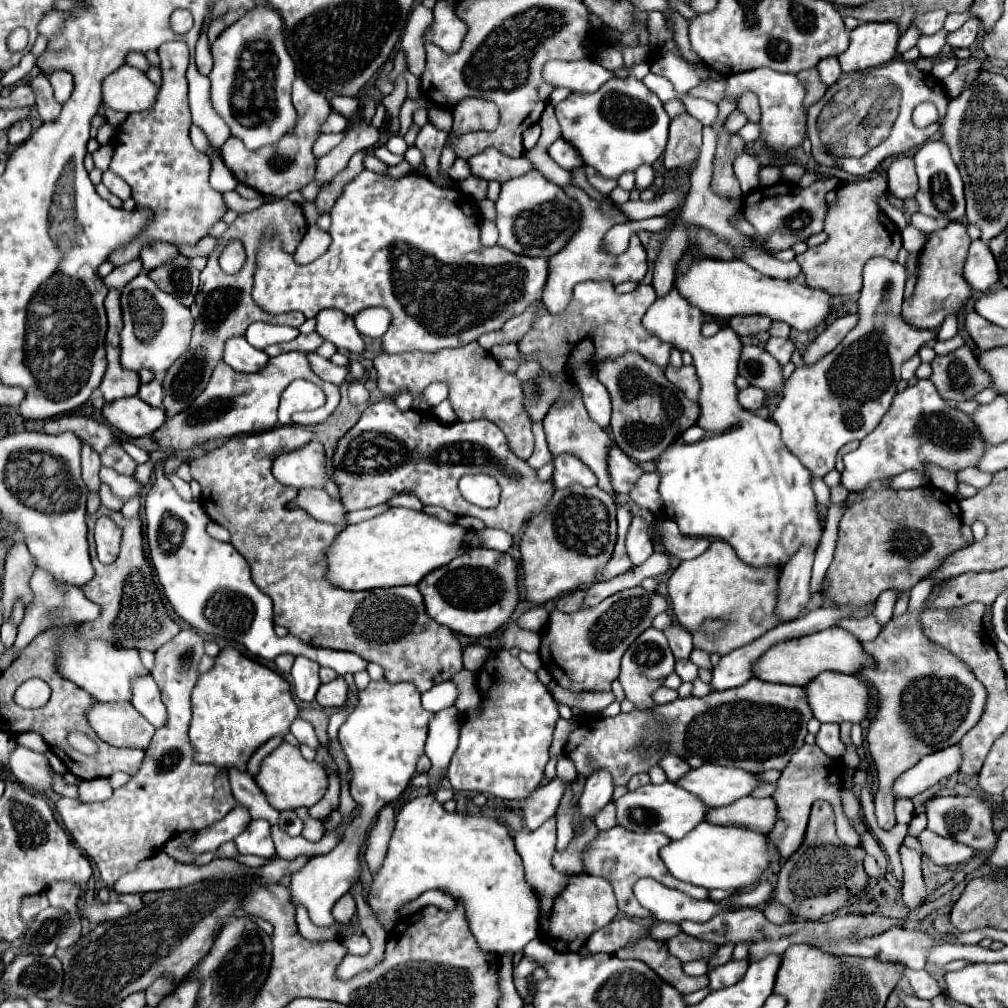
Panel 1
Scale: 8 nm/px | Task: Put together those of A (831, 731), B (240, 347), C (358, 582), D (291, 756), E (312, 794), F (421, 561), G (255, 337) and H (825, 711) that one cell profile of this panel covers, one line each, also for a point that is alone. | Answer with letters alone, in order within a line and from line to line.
A
B
C F
D E
G
H

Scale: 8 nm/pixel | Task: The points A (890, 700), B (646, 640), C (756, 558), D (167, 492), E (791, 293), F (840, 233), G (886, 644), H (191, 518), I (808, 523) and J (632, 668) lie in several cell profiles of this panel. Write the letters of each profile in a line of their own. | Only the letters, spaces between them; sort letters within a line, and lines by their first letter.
A G
B J
C I
D H
E
F

